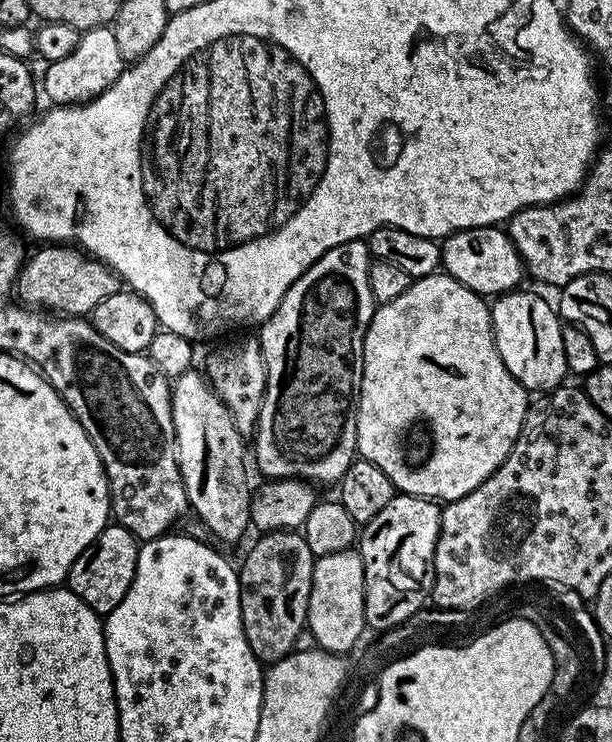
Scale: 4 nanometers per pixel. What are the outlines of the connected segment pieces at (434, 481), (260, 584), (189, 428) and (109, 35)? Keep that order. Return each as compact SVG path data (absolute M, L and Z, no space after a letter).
M437 270L428 276L413 279L406 294L394 298L394 302L379 305L372 315L372 321L364 335L362 386L360 387L360 401L356 407L356 451L363 459L374 462L374 466L378 466L378 470L382 470L386 478L390 478L397 493L405 496L422 496L433 502L457 500L470 494L470 490L486 482L486 478L490 478L490 474L494 474L494 470L498 470L498 466L510 454L522 430L522 422L524 415L528 413L529 403L529 393L512 377L510 370L506 370L496 349L489 301L474 290L462 286L462 282L458 282L453 276Z
M265 531L260 538L249 550L244 565L238 568L240 605L250 650L261 662L271 666L290 655L296 648L298 634L306 631L316 562L310 546L306 546L306 538L299 531Z
M193 370L175 377L172 389L172 417L176 435L176 453L182 482L186 486L188 507L199 523L205 524L213 537L232 544L250 528L253 493L248 490L248 468L244 465L245 437L235 426L231 411L216 395L215 389L199 371Z
M111 27L89 28L81 31L78 46L66 54L66 58L58 58L47 65L42 80L42 92L52 99L53 105L84 104L98 94L102 94L117 80L124 71L126 62L118 50L118 42L114 38Z

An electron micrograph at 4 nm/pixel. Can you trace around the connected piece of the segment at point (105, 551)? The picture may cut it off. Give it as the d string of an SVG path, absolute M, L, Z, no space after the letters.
M110 522L100 531L98 538L94 538L94 542L90 542L90 546L86 546L82 554L78 554L74 566L70 566L68 571L66 586L71 592L78 594L78 598L82 598L82 602L86 602L90 610L97 612L101 618L108 617L114 606L118 606L118 602L126 598L130 582L134 582L140 545L141 541L137 540L133 532L126 530L121 524Z

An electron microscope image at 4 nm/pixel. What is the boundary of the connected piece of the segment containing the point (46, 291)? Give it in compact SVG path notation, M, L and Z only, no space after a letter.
M52 242L37 248L40 249L25 259L16 276L14 292L25 305L65 316L87 317L102 298L110 298L110 294L121 291L120 277L107 264L92 259L79 247Z

